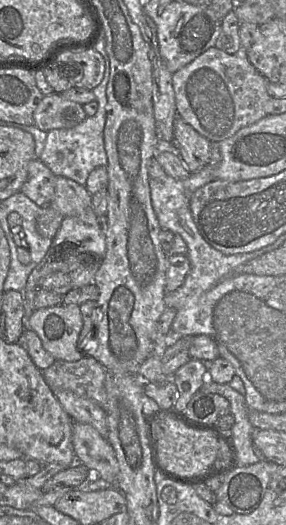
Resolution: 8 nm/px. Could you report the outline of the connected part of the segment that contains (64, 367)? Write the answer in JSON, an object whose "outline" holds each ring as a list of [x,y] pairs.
{"outline":[[[84,356],[75,362],[56,360],[42,375],[53,393],[72,391],[104,408],[106,369],[94,357]]]}

